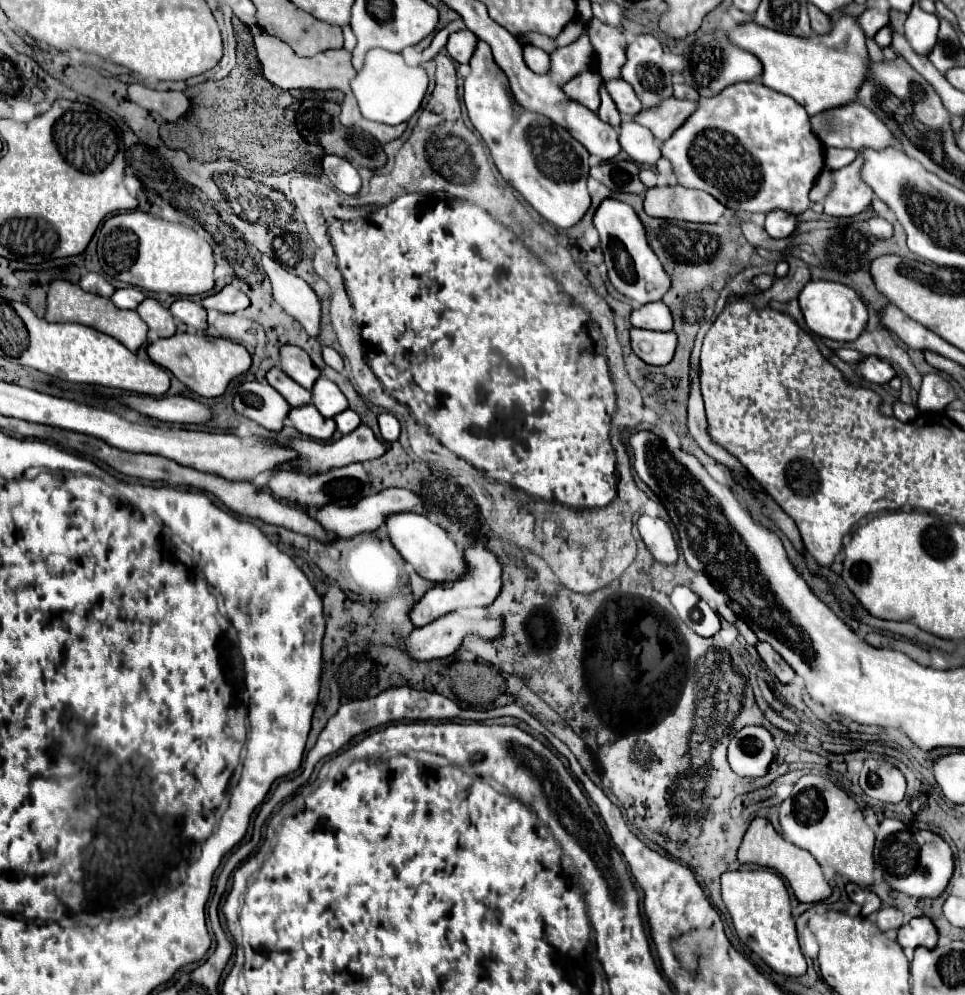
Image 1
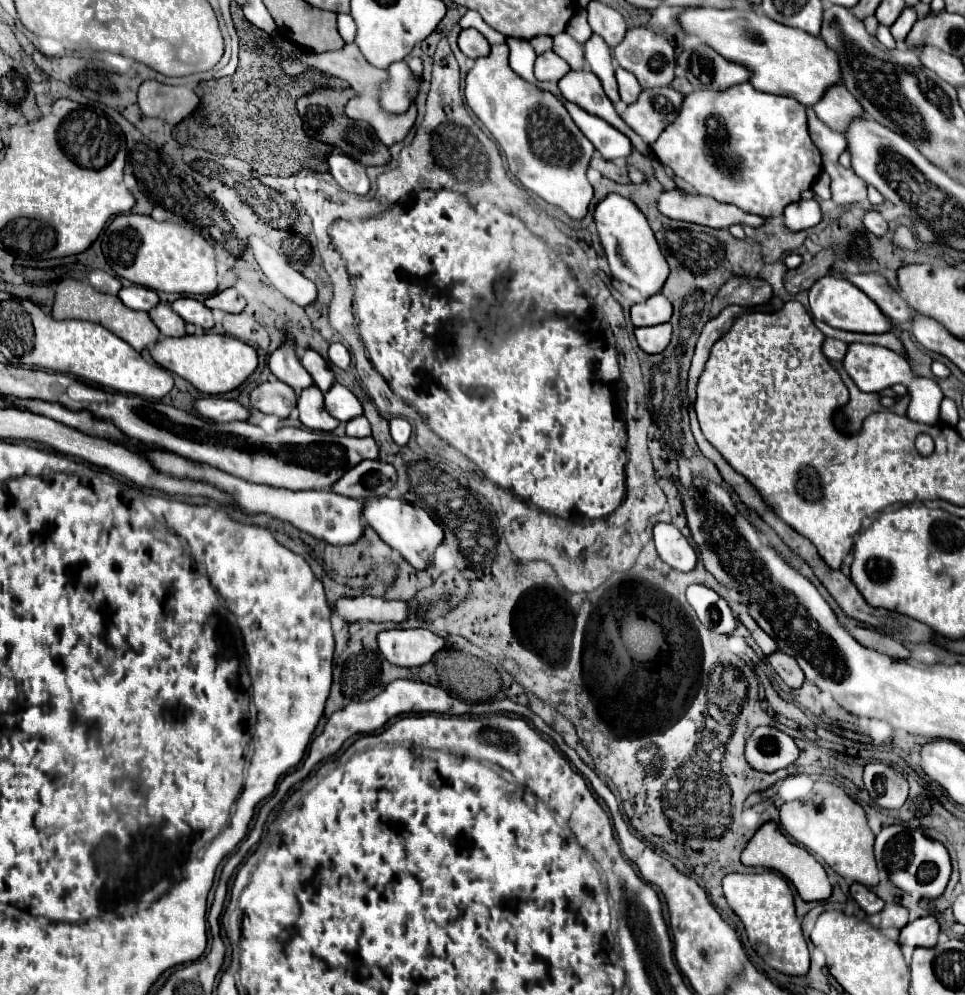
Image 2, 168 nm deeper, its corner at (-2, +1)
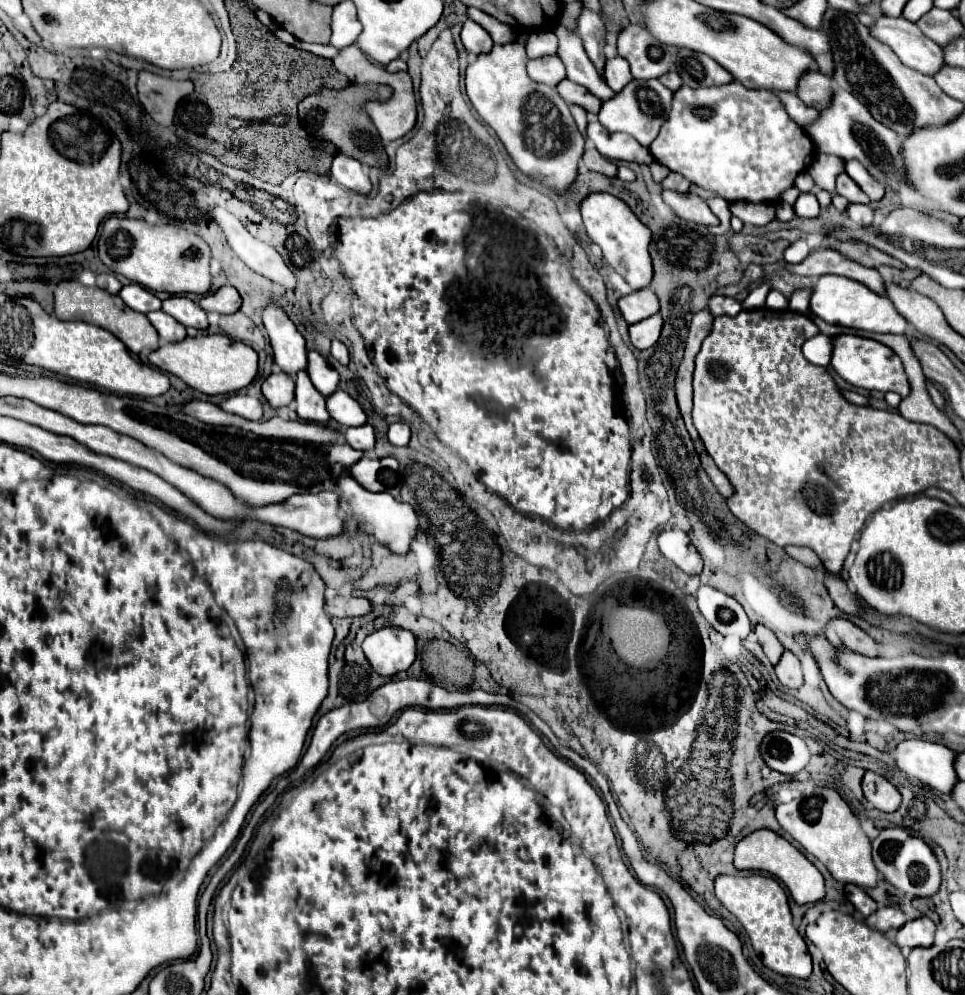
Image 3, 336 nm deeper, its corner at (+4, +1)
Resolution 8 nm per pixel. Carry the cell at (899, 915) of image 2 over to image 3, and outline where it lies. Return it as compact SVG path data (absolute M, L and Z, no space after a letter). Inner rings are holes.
M885 906L885 908L879 908L877 912L877 930L879 932L889 932L889 930L899 930L905 922L907 922L907 916L899 910L899 908L893 908L893 906Z

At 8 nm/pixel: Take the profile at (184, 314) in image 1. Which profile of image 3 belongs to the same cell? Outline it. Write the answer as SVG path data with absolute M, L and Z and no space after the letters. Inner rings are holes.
M173 296L163 302L163 312L171 314L177 322L183 326L193 326L193 328L207 328L207 314L201 306L191 302L189 298L183 296Z

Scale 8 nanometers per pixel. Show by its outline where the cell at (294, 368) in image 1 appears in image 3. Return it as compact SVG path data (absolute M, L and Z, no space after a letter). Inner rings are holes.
M307 352L307 360L309 360L307 374L309 374L313 386L315 386L323 396L333 394L333 390L335 390L337 384L339 384L339 374L337 374L337 370L331 368L329 362L327 362L319 352Z

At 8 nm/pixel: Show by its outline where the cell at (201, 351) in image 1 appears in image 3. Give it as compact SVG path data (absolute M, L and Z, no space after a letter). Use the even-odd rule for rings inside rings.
M209 334L209 336L185 338L183 342L165 344L149 354L149 362L163 372L179 376L187 386L203 394L233 394L245 388L257 374L255 350L225 334Z

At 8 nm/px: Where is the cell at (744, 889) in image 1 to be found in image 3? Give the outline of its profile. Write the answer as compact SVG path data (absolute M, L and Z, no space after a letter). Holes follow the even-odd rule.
M717 876L715 878L715 894L721 904L741 922L753 950L761 956L763 964L783 976L793 978L809 978L811 974L811 956L807 952L805 940L799 936L793 926L787 894L775 878L769 876Z

